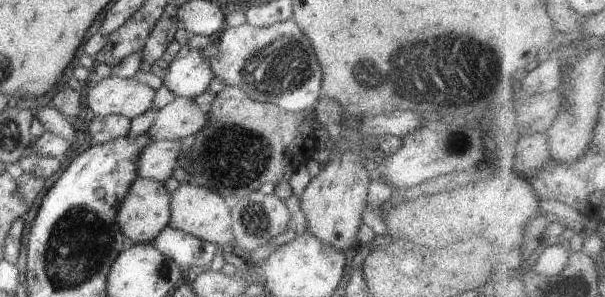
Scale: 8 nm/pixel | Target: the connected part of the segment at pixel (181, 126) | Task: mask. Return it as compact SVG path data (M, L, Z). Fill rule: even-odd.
M176 97L174 102L158 110L156 120L146 136L151 141L191 139L208 124L208 118L205 107L196 104L194 100Z

